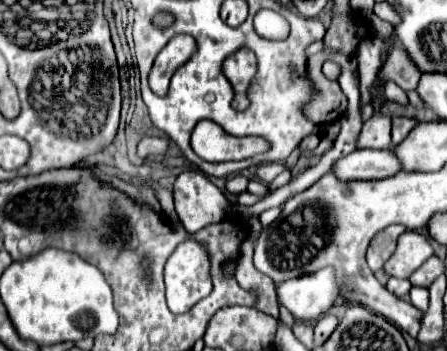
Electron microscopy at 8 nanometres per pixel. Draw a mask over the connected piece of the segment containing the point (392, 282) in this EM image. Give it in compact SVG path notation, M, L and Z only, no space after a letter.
M389 278L389 282L387 282L385 288L387 288L391 294L403 298L403 296L409 294L409 290L411 290L411 282L409 282L409 280L401 280L401 278Z

